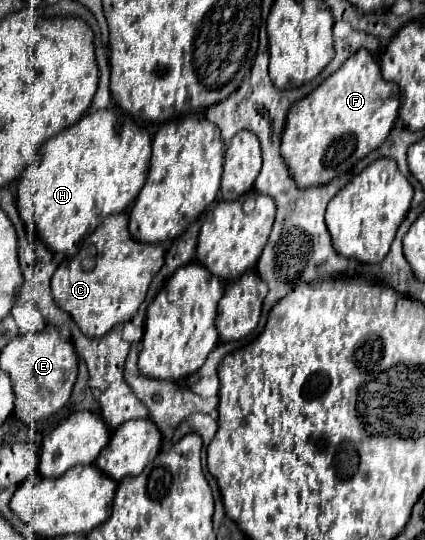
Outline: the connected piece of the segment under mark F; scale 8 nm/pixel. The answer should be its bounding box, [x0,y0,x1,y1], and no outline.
[280,48,400,188]

